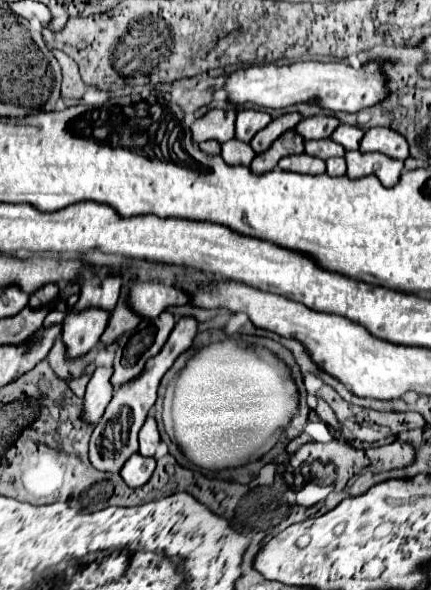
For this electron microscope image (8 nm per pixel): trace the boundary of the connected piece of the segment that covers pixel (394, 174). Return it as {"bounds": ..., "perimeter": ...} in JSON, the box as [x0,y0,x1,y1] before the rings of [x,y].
{"bounds":[346,150,404,186],"perimeter":[[[350,150],[346,152],[346,164],[348,164],[348,176],[350,178],[362,178],[368,174],[374,174],[380,178],[384,186],[394,186],[402,174],[404,162],[394,160],[386,154],[380,152],[368,152],[362,154],[360,150]]]}

